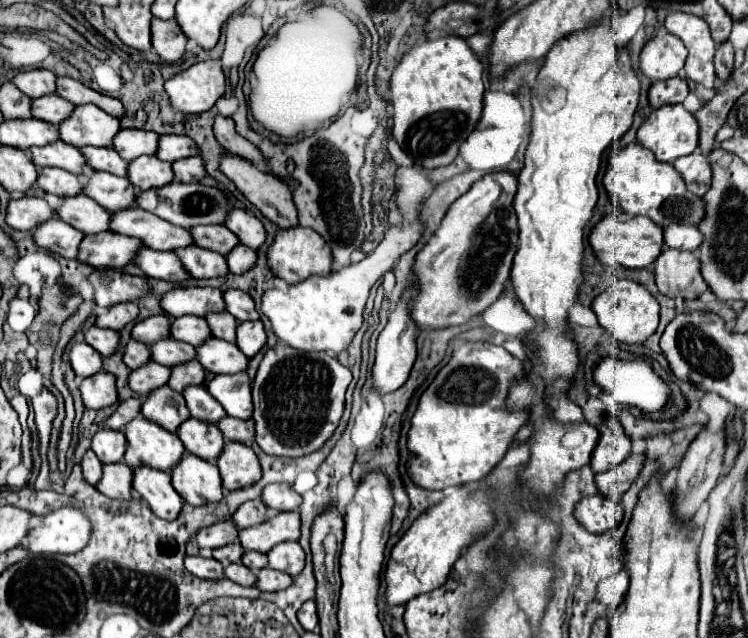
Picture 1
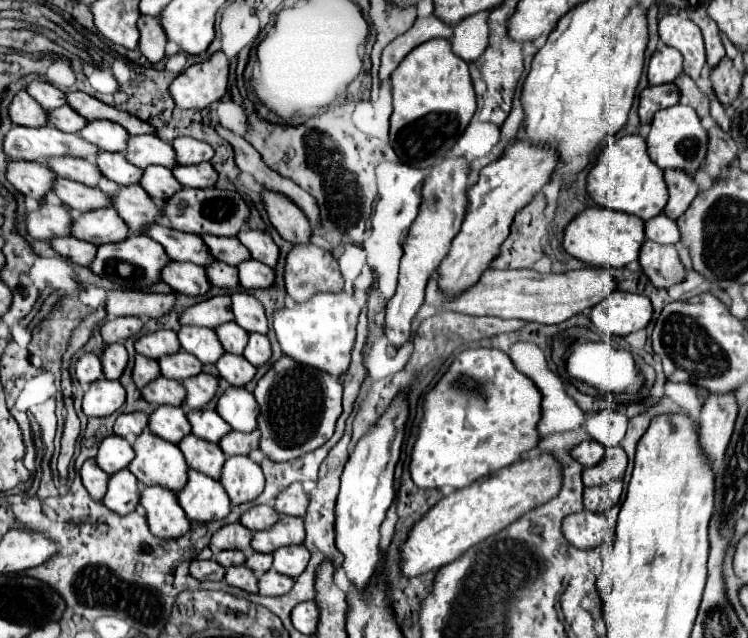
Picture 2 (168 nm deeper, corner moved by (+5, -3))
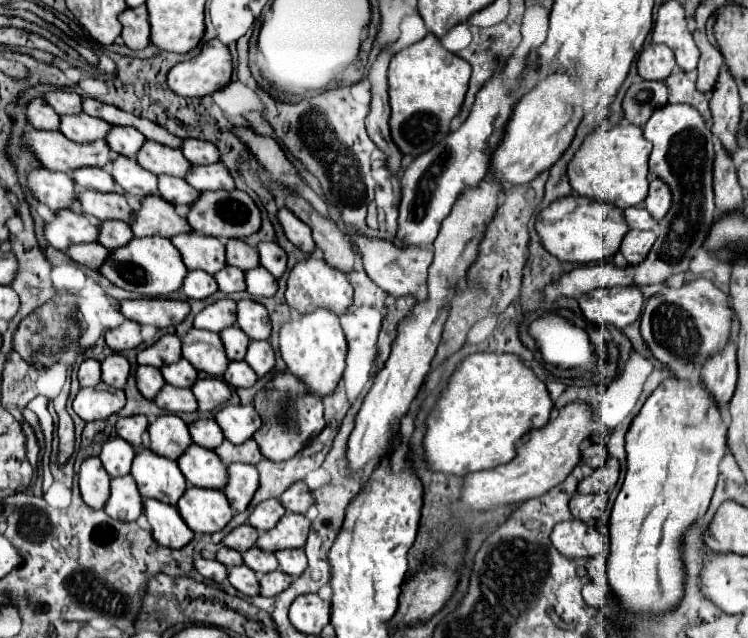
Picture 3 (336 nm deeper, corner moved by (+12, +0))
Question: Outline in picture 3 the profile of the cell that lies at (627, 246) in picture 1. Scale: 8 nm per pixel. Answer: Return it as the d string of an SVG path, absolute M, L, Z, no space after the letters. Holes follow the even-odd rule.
M570 195L554 201L550 207L546 207L540 213L536 231L548 253L552 253L560 261L596 263L596 261L612 259L618 253L620 243L630 229L622 209L608 203L600 203L598 199Z

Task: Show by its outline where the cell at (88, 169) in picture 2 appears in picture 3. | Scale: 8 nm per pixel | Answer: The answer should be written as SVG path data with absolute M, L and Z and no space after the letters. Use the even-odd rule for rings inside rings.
M80 167L72 171L72 179L76 189L92 189L92 191L114 191L112 175L106 169L98 167Z

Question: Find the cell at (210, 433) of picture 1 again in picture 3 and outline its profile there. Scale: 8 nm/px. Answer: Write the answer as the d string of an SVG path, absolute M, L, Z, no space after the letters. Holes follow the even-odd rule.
M192 443L178 459L178 467L184 477L198 487L212 487L220 489L226 483L226 467L222 465L220 457L206 447Z

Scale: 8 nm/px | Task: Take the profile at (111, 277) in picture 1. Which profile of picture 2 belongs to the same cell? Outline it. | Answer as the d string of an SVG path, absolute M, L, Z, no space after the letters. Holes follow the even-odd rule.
M111 290L107 300L109 316L161 318L173 310L175 294L147 294L133 290Z

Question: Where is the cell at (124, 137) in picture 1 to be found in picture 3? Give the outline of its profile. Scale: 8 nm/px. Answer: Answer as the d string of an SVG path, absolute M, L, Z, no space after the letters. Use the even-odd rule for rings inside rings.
M150 139L144 141L144 147L140 147L140 151L136 153L136 163L140 163L140 167L148 169L154 175L166 173L174 177L184 177L188 173L188 167L192 167L184 159L180 149L164 147L160 143L152 143Z

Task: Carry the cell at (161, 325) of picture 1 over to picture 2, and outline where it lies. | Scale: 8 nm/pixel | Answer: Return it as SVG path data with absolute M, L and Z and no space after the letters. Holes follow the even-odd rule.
M159 330L155 334L141 336L135 342L135 350L137 350L137 354L141 354L145 358L159 360L161 356L169 356L169 354L179 352L181 346L179 346L179 338L177 338L175 332L171 332L171 330Z

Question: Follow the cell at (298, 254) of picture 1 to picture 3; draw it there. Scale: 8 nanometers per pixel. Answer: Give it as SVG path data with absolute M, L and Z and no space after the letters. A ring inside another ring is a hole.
M308 255L306 259L298 261L288 275L286 303L292 309L296 309L298 313L310 313L318 307L328 307L336 315L342 315L348 309L348 305L352 303L352 285L344 271L340 273L334 267L328 267L328 263L324 263L324 259Z

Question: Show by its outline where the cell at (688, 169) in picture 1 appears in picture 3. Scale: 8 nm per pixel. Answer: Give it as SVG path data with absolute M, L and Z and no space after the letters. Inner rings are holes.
M652 179L650 191L648 191L648 213L654 219L662 219L670 211L670 201L672 201L672 191L668 191L668 185L662 179Z

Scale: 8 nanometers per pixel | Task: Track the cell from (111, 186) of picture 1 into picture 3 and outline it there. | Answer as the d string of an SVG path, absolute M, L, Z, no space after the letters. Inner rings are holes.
M146 195L140 201L140 209L132 213L130 229L134 237L146 237L146 235L172 237L190 231L186 219L176 215L174 207L164 199L160 199L158 195Z

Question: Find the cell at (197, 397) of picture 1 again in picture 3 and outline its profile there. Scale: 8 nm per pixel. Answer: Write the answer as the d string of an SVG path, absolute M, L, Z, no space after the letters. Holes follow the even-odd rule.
M196 419L190 423L190 435L194 443L206 449L216 449L224 441L220 425L214 419Z

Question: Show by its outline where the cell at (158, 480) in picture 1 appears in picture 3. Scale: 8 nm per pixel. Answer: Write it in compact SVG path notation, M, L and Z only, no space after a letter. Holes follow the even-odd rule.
M144 499L144 515L152 527L152 537L160 545L180 549L194 537L174 505L160 503L158 499Z

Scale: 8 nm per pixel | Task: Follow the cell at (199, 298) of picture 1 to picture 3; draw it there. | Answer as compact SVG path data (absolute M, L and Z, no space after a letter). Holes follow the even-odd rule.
M230 297L210 303L194 317L194 327L208 329L214 333L220 333L222 329L226 329L234 323L236 323L236 303Z

